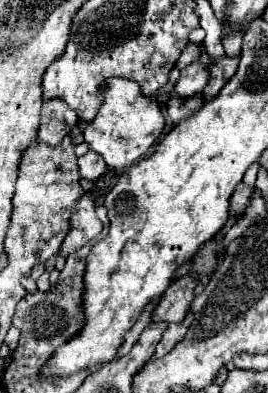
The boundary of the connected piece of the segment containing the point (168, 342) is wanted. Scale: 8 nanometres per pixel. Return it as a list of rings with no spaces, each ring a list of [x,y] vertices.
[[[190,311],[190,313],[186,315],[186,319],[180,323],[180,329],[166,329],[166,331],[164,331],[164,341],[158,343],[154,357],[156,357],[156,359],[164,357],[180,339],[184,339],[184,335],[186,335],[190,323],[192,323],[192,311]]]

